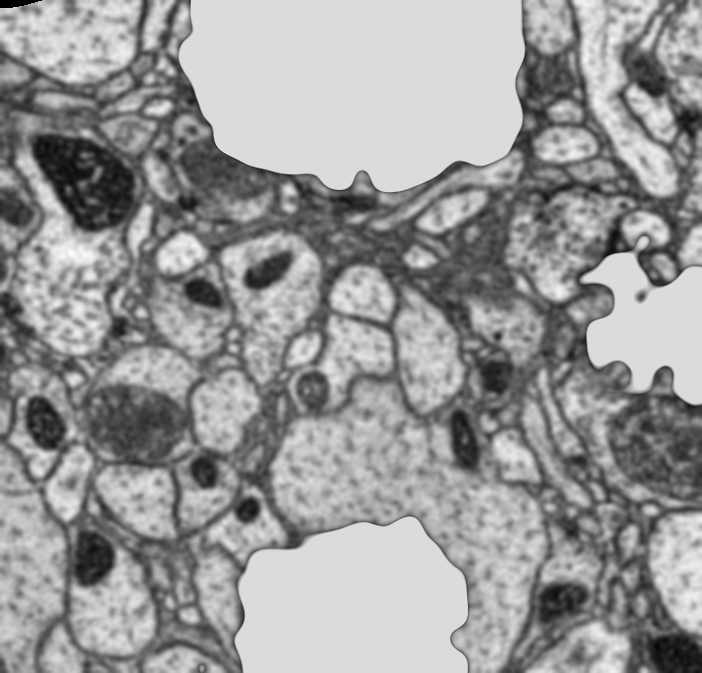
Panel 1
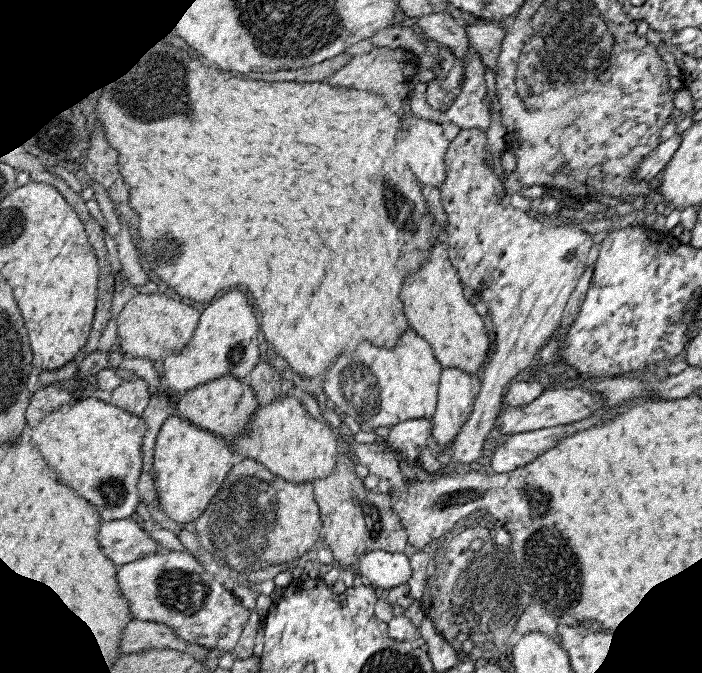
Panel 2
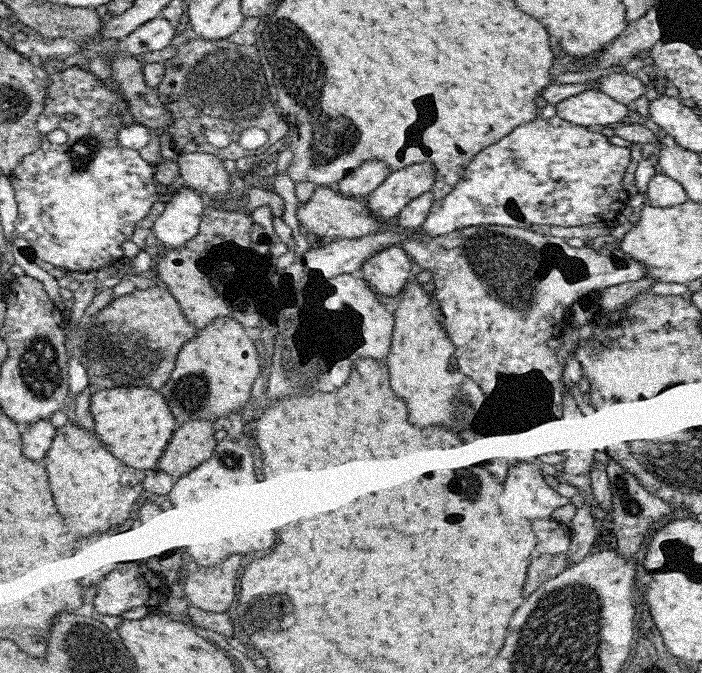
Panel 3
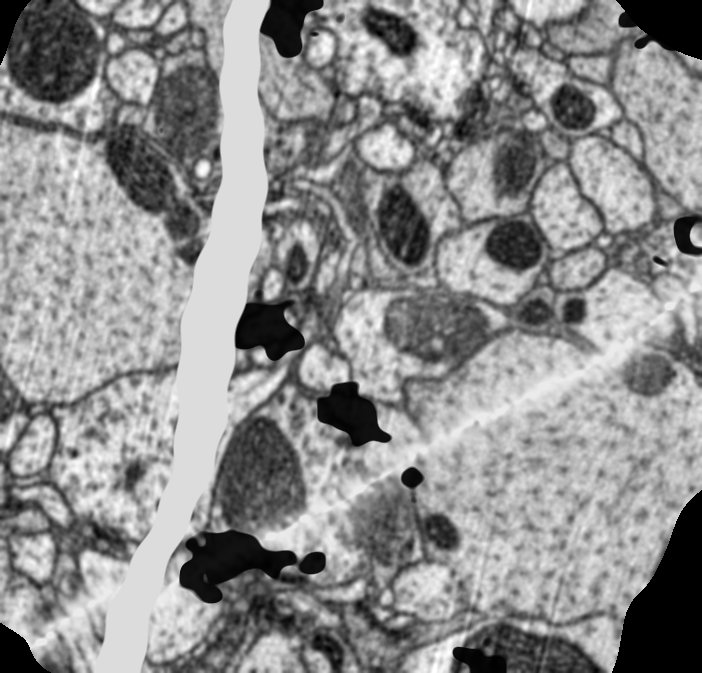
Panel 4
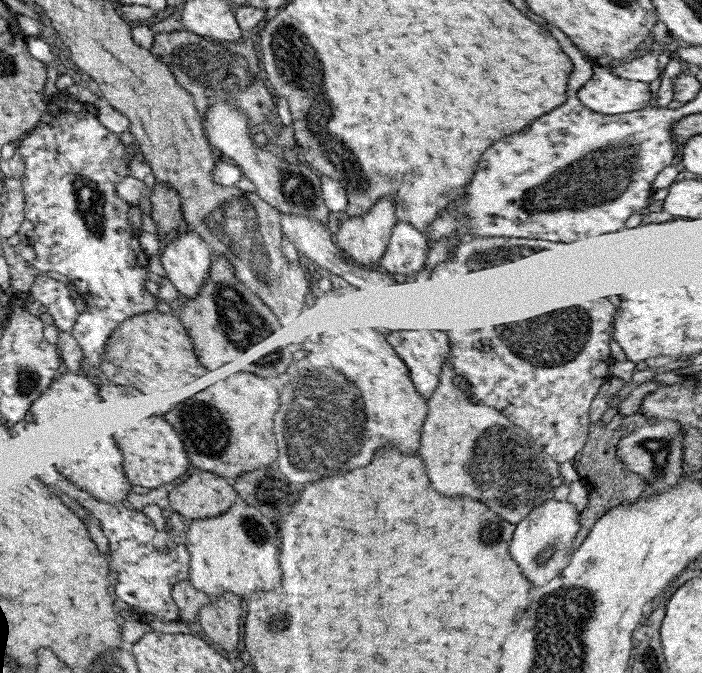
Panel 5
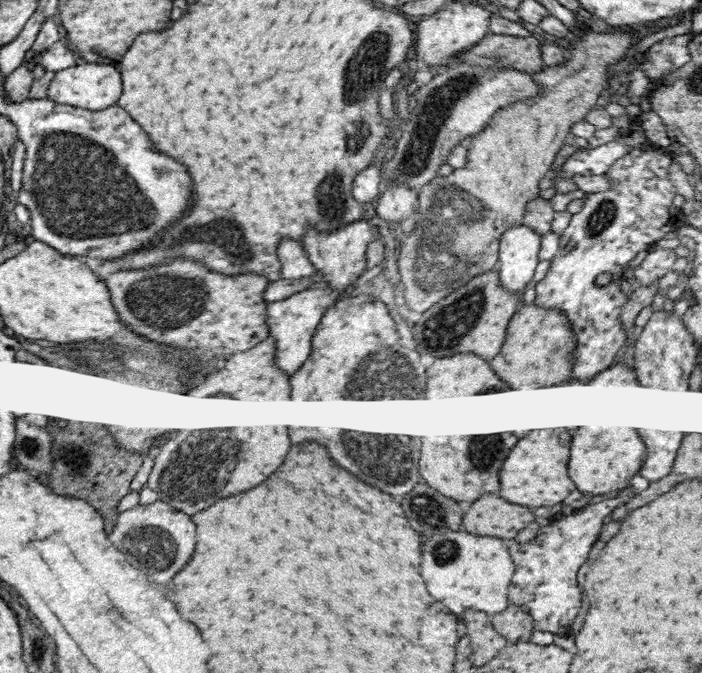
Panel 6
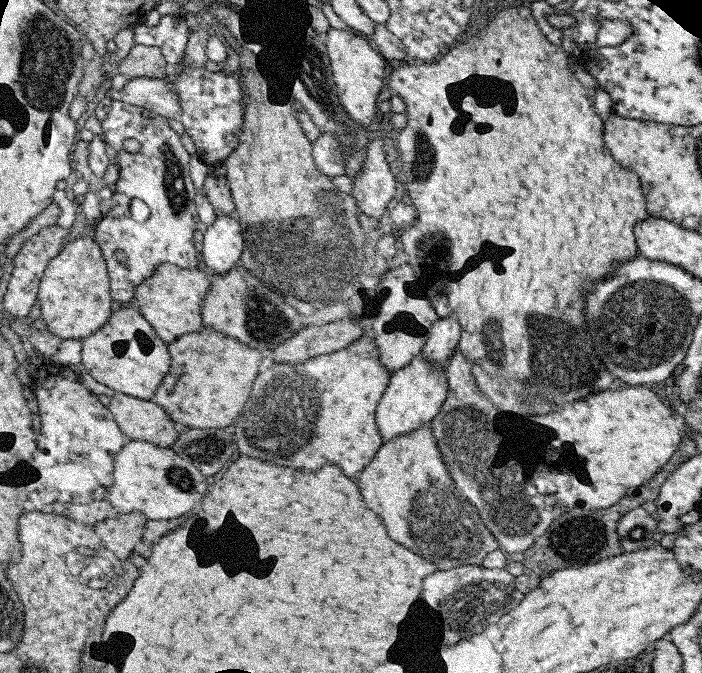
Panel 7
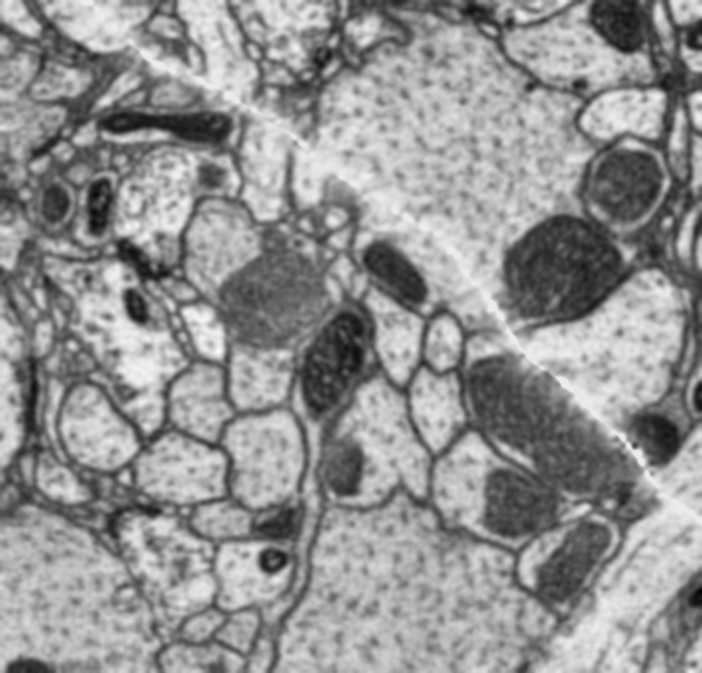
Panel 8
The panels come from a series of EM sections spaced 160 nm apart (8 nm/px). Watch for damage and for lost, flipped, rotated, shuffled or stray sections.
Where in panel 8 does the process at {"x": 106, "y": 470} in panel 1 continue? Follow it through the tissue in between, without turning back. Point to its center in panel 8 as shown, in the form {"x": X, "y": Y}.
{"x": 177, "y": 472}

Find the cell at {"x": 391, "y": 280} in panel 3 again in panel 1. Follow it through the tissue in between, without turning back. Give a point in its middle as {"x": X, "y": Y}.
{"x": 359, "y": 290}

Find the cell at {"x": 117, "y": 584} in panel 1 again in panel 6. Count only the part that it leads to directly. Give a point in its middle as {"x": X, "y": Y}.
{"x": 604, "y": 455}

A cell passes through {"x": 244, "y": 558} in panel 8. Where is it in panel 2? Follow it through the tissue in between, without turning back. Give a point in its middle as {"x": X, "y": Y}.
{"x": 226, "y": 337}

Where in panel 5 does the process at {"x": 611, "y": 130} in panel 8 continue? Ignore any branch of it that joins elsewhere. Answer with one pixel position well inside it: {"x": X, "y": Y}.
{"x": 612, "y": 96}

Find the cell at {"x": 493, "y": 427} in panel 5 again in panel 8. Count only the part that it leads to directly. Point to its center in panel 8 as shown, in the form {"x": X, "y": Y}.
{"x": 472, "y": 487}

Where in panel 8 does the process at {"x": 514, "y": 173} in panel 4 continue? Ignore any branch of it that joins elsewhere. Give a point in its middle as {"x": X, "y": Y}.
{"x": 200, "y": 405}

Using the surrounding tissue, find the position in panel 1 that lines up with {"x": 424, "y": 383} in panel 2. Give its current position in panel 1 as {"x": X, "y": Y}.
{"x": 371, "y": 351}

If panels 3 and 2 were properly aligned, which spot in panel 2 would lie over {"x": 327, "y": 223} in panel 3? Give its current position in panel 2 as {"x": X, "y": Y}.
{"x": 452, "y": 452}

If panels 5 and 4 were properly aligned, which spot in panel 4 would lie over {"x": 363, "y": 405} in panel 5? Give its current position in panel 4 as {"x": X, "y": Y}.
{"x": 410, "y": 358}

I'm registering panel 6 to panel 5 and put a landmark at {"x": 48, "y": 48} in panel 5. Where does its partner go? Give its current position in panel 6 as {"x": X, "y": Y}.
{"x": 645, "y": 80}

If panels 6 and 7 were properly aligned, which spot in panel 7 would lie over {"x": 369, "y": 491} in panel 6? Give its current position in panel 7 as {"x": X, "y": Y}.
{"x": 270, "y": 458}

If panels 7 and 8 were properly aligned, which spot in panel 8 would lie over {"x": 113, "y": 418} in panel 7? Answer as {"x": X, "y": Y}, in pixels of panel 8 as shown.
{"x": 193, "y": 524}

